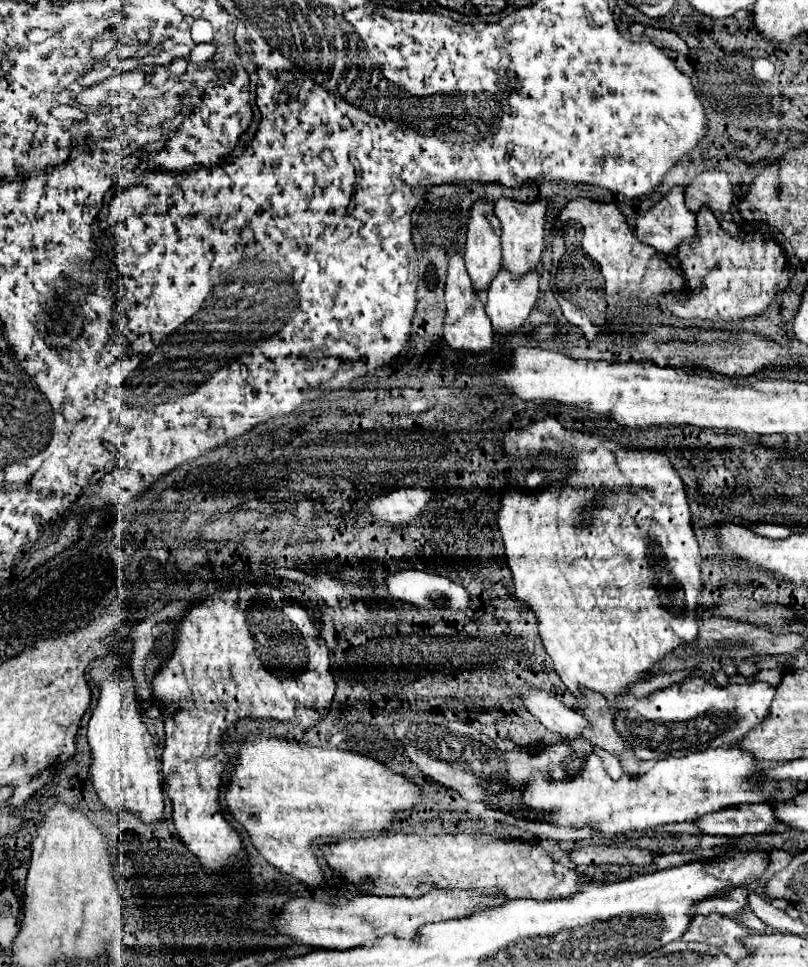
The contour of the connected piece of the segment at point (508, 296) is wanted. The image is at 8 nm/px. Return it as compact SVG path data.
M497 272L493 284L487 288L485 312L491 318L493 330L501 336L499 342L505 342L509 332L515 332L531 314L539 294L537 272L529 272L525 280L513 280L511 272Z

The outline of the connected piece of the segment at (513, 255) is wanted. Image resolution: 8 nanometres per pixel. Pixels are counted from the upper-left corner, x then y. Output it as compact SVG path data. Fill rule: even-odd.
M499 198L495 202L495 216L499 218L503 226L503 262L513 274L525 274L529 268L533 268L545 250L543 240L543 228L545 228L545 212L547 212L547 200L539 198L535 202L519 202L513 198Z

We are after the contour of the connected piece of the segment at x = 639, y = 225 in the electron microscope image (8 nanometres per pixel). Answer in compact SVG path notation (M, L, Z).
M673 186L663 198L659 198L647 212L635 216L635 236L643 242L653 246L657 252L673 254L677 244L685 238L695 236L695 214L689 212L683 204L683 186Z

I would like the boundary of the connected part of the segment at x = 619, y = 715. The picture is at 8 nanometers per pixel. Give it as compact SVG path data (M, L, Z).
M685 678L681 684L657 690L637 700L631 710L615 712L615 730L631 746L639 760L687 756L709 748L735 746L739 738L767 714L775 688L767 682L713 686L703 678Z

